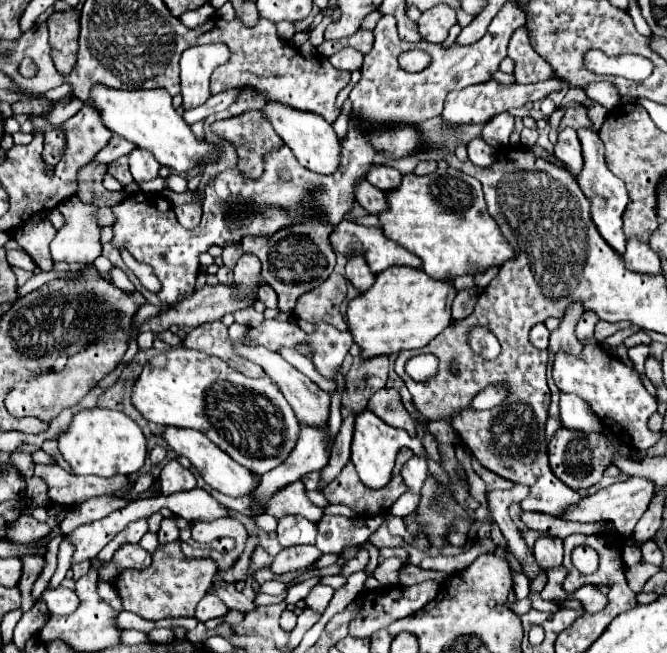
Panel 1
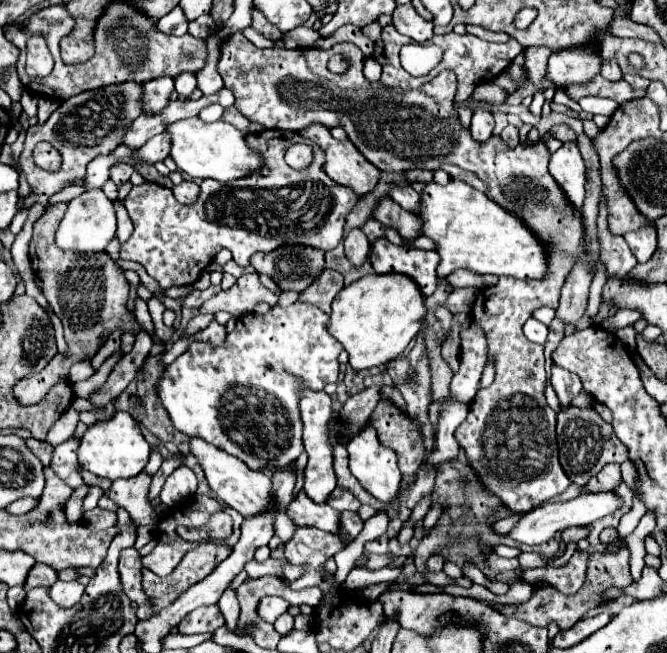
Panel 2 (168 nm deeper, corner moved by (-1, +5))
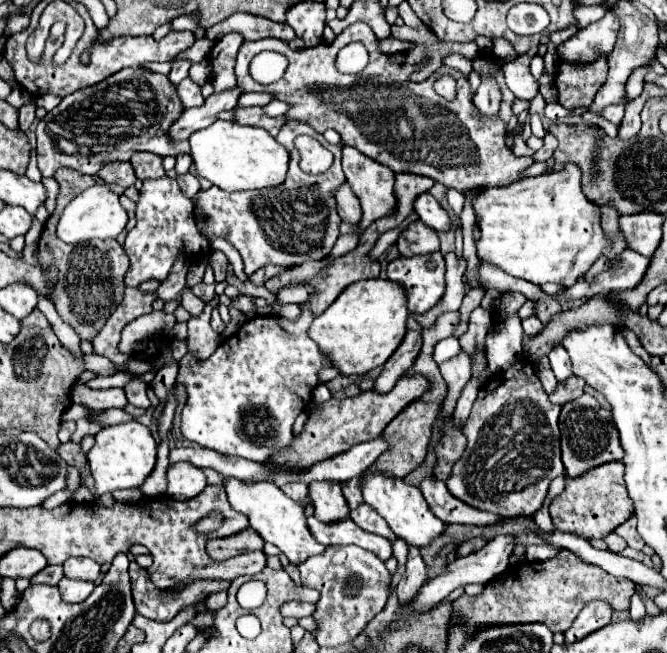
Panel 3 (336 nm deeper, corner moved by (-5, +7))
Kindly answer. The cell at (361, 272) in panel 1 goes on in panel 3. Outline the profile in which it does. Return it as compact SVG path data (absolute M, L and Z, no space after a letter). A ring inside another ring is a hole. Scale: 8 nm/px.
M343 184L339 188L339 192L335 192L335 198L337 198L337 212L339 212L341 220L351 224L353 228L357 228L361 222L361 206L359 206L359 200L353 196L351 188L347 188Z

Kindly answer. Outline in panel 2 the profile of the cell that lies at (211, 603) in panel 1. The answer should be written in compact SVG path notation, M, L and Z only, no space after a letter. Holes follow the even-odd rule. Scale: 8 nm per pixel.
M203 606L187 614L187 618L181 620L177 630L179 634L201 634L201 632L205 634L205 632L215 632L223 624L225 620L217 606Z

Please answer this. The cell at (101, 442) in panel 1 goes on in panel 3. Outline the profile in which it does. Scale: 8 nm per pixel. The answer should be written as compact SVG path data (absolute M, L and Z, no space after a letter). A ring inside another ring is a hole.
M137 420L107 426L95 434L95 444L89 450L87 460L91 466L91 476L95 480L95 490L99 496L121 488L139 488L155 466L157 442L153 440L149 428L139 424Z

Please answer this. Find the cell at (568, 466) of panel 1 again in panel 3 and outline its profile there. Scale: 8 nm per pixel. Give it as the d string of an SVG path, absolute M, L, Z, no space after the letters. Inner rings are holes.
M583 394L577 400L563 404L559 426L561 426L563 464L565 464L565 470L571 478L583 476L585 472L589 472L589 470L593 470L605 462L623 460L623 456L625 456L625 450L619 444L617 428L611 420L611 412L603 410L597 404L597 400L589 394Z

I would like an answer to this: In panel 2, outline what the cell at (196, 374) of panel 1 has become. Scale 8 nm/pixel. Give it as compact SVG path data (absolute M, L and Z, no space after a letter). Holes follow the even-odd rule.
M295 302L291 304L289 308L271 308L267 314L245 314L237 320L237 326L235 330L227 336L227 342L223 342L223 346L211 346L207 342L191 342L191 346L171 364L163 370L163 378L157 386L157 396L159 400L163 402L163 406L167 408L171 420L173 420L173 426L187 434L189 438L205 438L205 442L217 446L219 450L243 460L251 470L259 470L263 466L285 466L285 464L293 464L299 454L303 452L303 440L301 440L301 432L303 432L303 426L301 426L301 418L299 418L299 398L301 398L301 386L307 388L307 390L323 390L325 384L331 384L331 382L337 382L337 374L339 374L339 362L337 362L337 356L343 352L343 346L327 332L327 322L329 322L329 316L325 312L321 312L317 306L311 306L311 304L305 304L305 302Z

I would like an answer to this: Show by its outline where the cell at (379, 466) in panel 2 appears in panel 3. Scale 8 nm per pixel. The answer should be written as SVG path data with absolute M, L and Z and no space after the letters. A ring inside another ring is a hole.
M371 472L361 476L361 490L363 490L363 500L375 508L389 524L393 534L397 538L405 538L409 544L421 548L427 546L435 536L439 536L445 530L445 522L439 520L427 506L423 494L419 488L409 486L403 478L387 476L383 472Z

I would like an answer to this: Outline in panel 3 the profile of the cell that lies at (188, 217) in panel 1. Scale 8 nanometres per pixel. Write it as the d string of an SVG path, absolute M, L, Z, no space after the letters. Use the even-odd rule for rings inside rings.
M189 172L177 176L177 182L179 182L179 188L183 190L185 196L195 196L195 194L201 190L199 180L197 180L193 174L189 174Z

